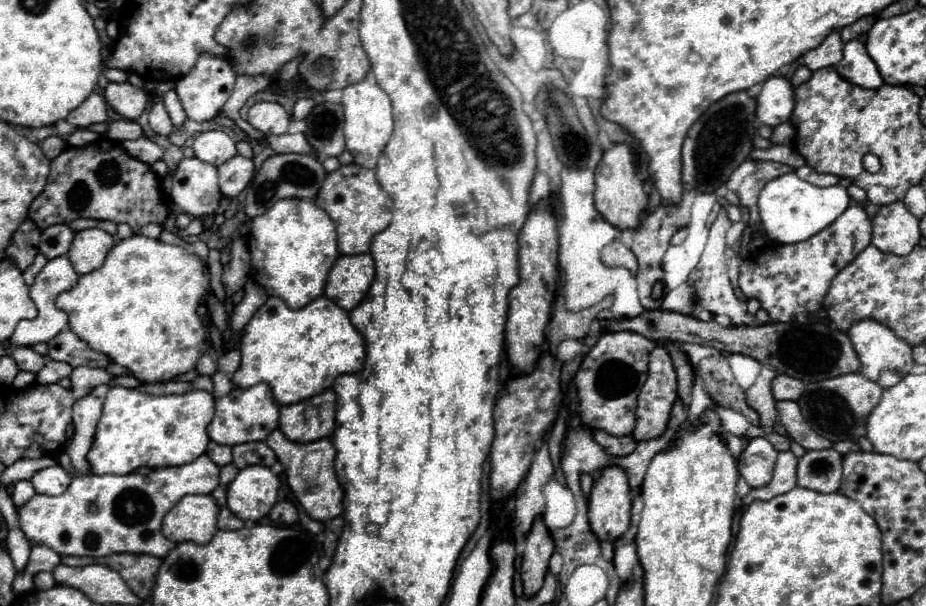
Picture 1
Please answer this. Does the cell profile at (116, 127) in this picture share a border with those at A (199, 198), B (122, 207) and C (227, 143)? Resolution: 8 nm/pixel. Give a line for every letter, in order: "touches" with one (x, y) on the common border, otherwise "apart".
A: apart
B: touches (111, 138)
C: apart

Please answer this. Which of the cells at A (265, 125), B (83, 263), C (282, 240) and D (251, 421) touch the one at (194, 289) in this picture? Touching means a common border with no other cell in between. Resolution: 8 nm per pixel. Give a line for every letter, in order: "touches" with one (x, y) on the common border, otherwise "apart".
A: apart
B: touches (103, 261)
C: apart
D: apart

